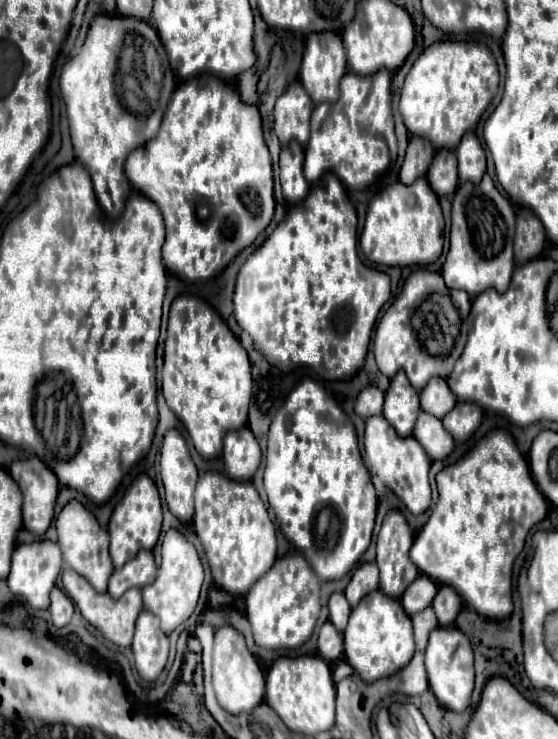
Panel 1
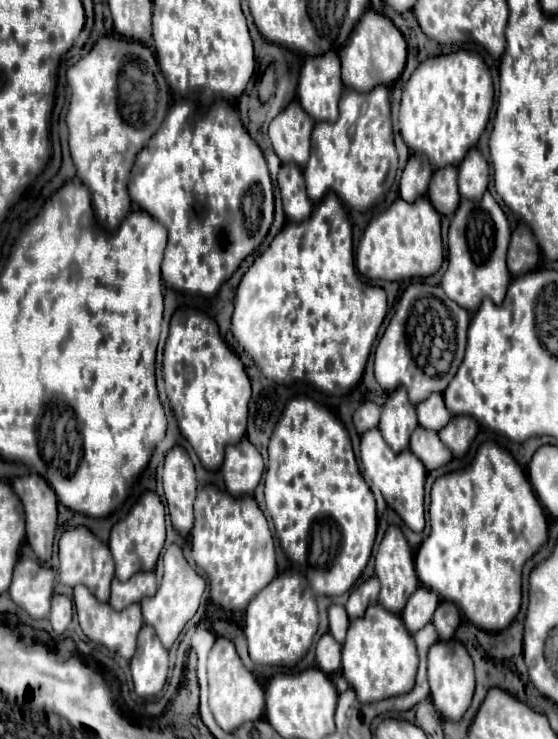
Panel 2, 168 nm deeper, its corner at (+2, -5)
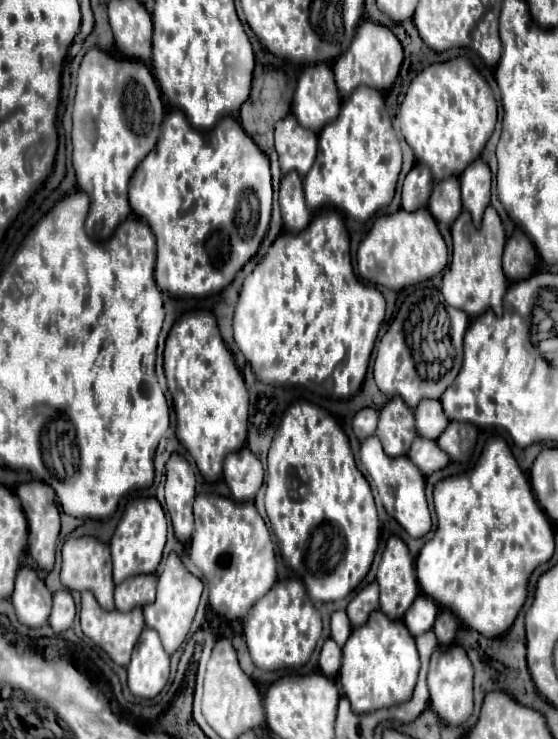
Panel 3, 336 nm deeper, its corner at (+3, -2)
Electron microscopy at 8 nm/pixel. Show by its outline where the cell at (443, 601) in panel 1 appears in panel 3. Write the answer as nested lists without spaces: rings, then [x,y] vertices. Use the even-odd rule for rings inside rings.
[[[440,611],[432,629],[434,629],[440,645],[452,645],[456,629],[458,629],[458,619],[450,611]]]

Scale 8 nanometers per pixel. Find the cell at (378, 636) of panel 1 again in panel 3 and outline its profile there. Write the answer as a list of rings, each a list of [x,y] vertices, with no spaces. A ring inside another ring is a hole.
[[[374,611],[366,625],[356,627],[342,649],[340,683],[356,715],[372,713],[392,705],[406,703],[412,697],[420,669],[414,637],[402,621],[388,619],[382,611]]]

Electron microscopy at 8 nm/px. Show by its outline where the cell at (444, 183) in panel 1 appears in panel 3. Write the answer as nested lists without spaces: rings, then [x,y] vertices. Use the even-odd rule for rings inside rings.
[[[456,177],[438,181],[434,185],[434,191],[430,195],[430,203],[428,203],[428,211],[432,213],[432,217],[438,223],[444,225],[452,225],[452,221],[456,221],[456,217],[462,211],[462,201],[460,201],[460,183]]]

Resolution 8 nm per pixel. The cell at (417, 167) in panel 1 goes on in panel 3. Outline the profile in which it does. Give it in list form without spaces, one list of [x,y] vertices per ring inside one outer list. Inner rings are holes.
[[[416,163],[412,171],[404,179],[402,187],[402,209],[416,211],[428,205],[428,197],[432,193],[432,175],[430,169],[422,163]]]

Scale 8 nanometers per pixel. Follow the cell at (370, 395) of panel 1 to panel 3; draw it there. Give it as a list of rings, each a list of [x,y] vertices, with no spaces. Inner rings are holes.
[[[362,409],[362,411],[358,411],[354,415],[354,421],[352,421],[352,429],[354,429],[354,435],[358,437],[358,441],[364,441],[366,437],[374,435],[376,423],[378,423],[376,409]]]

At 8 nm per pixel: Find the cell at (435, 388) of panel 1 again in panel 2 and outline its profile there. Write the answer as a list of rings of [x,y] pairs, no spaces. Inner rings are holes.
[[[437,392],[427,400],[423,400],[421,404],[417,404],[417,416],[423,428],[435,430],[435,432],[439,432],[451,420],[451,412],[445,408],[443,396]]]

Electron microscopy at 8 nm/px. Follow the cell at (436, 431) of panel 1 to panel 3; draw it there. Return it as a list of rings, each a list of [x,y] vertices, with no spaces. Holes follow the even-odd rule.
[[[416,437],[416,441],[412,443],[410,451],[408,451],[410,461],[422,471],[422,475],[432,475],[438,469],[444,469],[448,465],[448,455],[436,445],[436,441],[424,439],[424,437]]]

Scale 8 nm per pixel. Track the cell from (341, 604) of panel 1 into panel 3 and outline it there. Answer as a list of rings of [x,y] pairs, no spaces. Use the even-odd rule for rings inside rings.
[[[336,611],[336,613],[332,613],[332,623],[330,623],[330,627],[332,627],[332,639],[342,647],[342,645],[346,643],[346,639],[350,637],[350,631],[352,631],[346,611]]]

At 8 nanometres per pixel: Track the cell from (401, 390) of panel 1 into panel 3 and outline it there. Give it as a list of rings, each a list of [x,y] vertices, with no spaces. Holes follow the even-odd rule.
[[[392,397],[380,411],[376,435],[382,441],[384,451],[390,457],[402,457],[408,453],[414,437],[414,411],[404,403],[402,397]]]

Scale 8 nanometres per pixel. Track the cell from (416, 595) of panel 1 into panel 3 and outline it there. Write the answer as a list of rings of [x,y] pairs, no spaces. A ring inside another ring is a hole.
[[[420,595],[412,607],[408,609],[408,613],[404,615],[404,623],[408,627],[408,631],[418,637],[420,633],[426,633],[428,629],[432,629],[432,621],[436,619],[436,613],[438,613],[438,607],[436,603],[426,597],[426,595]]]

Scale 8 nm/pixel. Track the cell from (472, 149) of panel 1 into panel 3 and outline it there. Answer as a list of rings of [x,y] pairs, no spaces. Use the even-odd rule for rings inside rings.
[[[482,159],[470,163],[464,173],[458,177],[462,187],[464,209],[472,215],[474,225],[480,225],[484,209],[490,205],[490,169]]]

